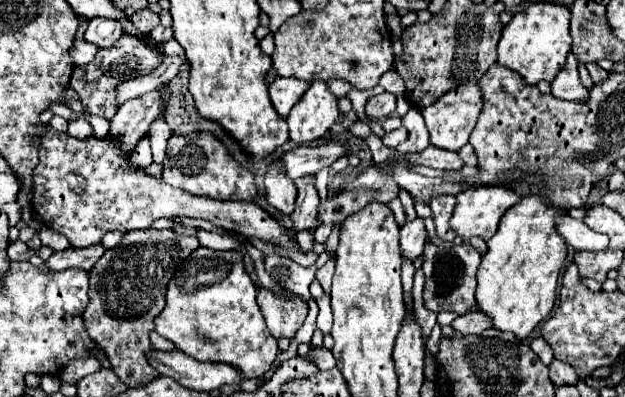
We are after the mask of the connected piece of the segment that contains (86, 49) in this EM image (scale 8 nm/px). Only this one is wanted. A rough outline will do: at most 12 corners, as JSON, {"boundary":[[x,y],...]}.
{"boundary":[[75,39],[71,53],[75,65],[93,61],[97,45]]}

